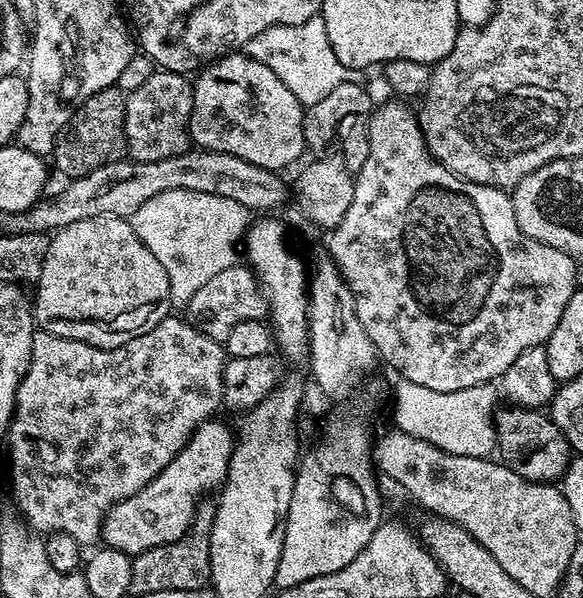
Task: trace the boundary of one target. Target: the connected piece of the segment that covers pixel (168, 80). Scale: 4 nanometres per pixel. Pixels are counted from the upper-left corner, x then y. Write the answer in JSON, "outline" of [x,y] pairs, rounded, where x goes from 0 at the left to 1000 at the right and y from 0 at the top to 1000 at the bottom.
{"outline":[[[271,117],[257,124],[257,130],[237,151],[218,156],[216,161],[216,254],[235,274],[244,271],[278,271],[281,264],[298,264],[305,258],[324,253],[326,184],[333,177],[329,162],[329,134],[314,120],[285,120]]]}

